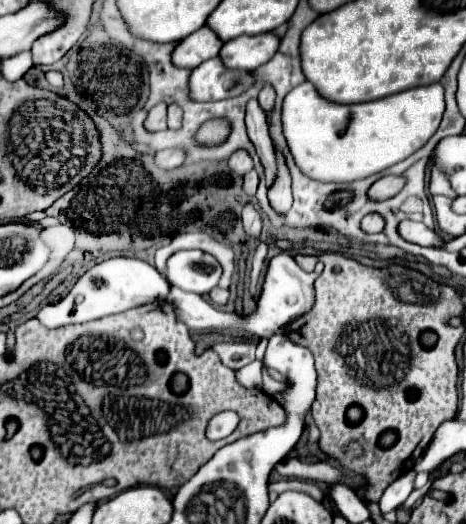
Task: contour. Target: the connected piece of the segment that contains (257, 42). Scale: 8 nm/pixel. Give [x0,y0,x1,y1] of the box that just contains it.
[221,32,279,70]

